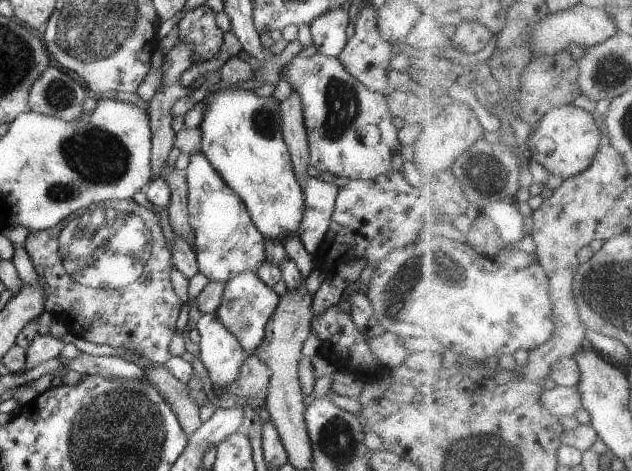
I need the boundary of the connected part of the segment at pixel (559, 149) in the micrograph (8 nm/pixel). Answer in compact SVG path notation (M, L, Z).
M574 104L556 107L533 130L527 147L551 174L561 175L565 179L575 177L593 165L597 154L607 142L597 122L593 113Z

